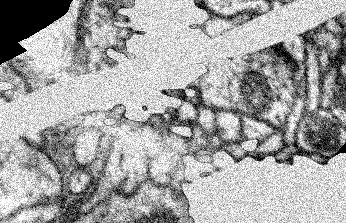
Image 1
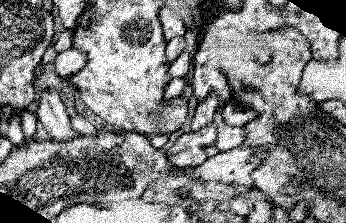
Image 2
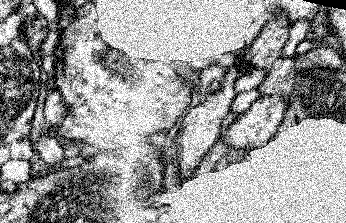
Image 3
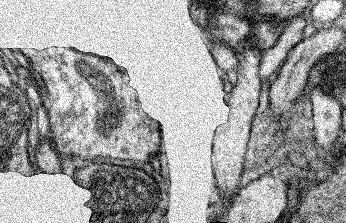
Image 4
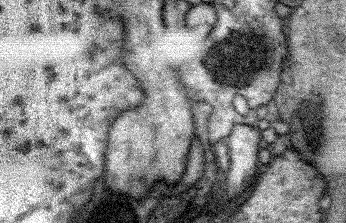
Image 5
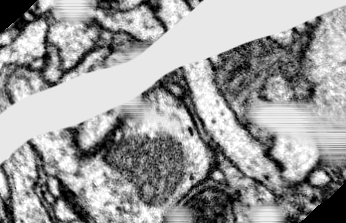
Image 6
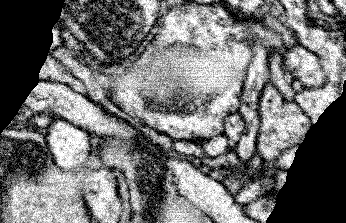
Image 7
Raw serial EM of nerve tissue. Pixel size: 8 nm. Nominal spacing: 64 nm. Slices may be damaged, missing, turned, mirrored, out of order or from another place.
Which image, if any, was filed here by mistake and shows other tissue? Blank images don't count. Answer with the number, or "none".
5

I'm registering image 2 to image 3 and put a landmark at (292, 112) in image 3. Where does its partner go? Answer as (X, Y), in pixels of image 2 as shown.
(288, 155)

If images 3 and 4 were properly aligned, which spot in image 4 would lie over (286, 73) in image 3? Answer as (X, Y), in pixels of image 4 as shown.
(291, 56)

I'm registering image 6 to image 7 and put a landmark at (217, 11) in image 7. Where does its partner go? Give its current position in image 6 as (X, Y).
(104, 222)

